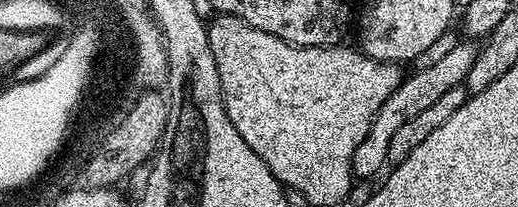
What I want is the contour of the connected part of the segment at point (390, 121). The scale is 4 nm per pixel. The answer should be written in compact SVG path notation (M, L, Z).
M463 39L455 44L453 51L446 53L439 62L432 63L425 71L417 71L404 76L397 91L393 91L393 95L389 95L389 99L385 99L385 103L381 103L381 111L377 111L377 115L373 119L373 127L369 127L369 135L365 135L365 139L361 139L357 151L353 151L352 174L359 179L371 179L367 177L375 176L378 178L387 165L389 142L392 141L396 131L404 123L409 123L409 119L415 118L420 111L426 111L440 95L445 95L445 91L464 84L469 75L469 67L473 67L479 51L480 46L474 40Z

